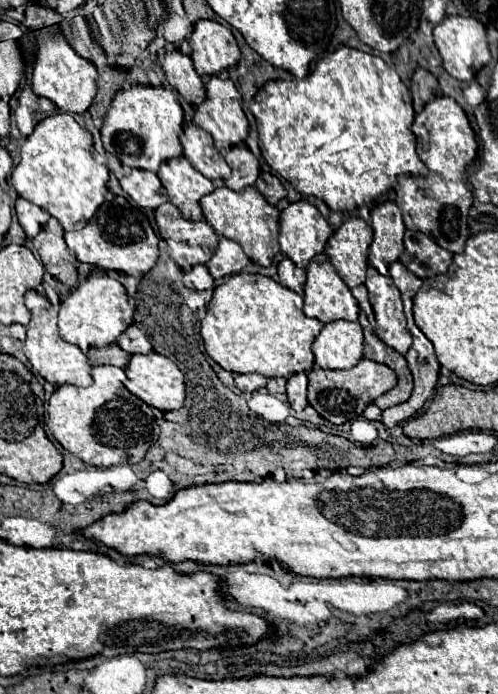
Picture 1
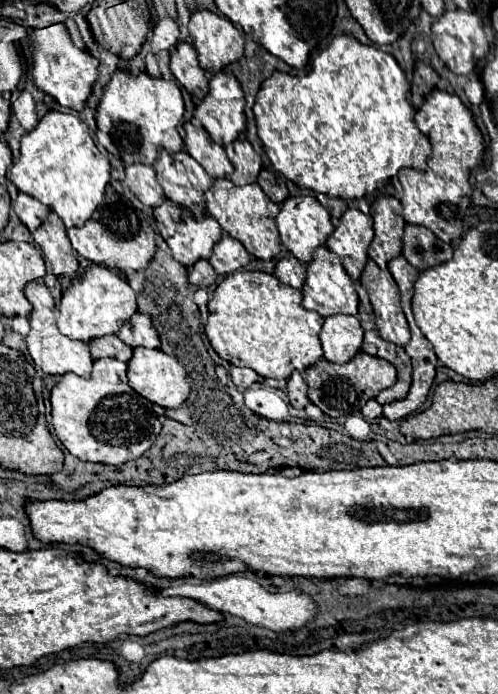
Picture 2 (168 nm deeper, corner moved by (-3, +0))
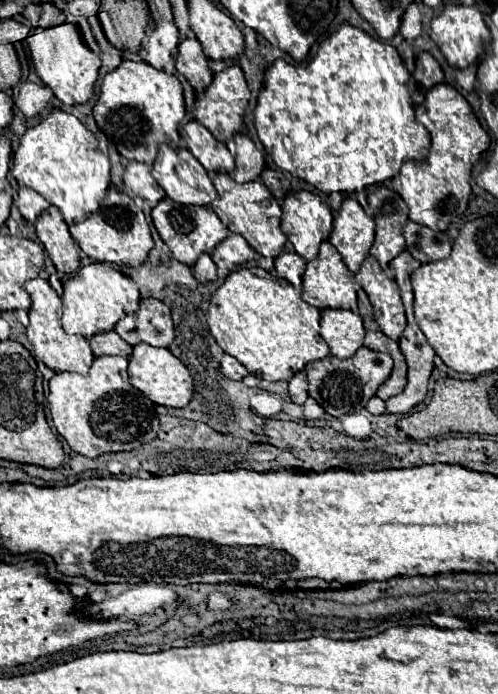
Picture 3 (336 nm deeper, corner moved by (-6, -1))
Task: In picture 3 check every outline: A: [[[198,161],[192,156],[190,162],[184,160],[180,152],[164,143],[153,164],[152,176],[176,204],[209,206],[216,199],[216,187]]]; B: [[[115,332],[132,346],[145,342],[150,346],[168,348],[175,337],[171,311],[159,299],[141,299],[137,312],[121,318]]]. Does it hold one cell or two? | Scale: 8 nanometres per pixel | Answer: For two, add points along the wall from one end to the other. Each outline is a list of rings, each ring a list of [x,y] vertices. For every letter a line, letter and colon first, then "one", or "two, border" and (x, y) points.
A: one
B: one

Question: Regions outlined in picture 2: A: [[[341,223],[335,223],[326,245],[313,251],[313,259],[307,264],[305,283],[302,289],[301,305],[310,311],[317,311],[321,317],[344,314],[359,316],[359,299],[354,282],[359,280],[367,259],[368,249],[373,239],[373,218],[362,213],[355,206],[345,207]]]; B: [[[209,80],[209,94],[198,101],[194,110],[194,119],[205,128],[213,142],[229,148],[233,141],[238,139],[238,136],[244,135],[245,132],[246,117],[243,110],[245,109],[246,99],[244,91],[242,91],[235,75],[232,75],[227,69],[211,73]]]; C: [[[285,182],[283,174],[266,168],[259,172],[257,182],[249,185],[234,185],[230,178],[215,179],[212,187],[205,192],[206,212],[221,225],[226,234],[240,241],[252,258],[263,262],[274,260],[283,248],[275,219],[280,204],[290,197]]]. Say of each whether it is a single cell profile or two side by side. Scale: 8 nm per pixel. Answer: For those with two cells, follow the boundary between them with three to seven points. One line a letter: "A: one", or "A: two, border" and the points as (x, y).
A: two, border (325, 246), (338, 257), (344, 270), (353, 282)
B: one
C: two, border (257, 182), (258, 186), (273, 201), (279, 204)

